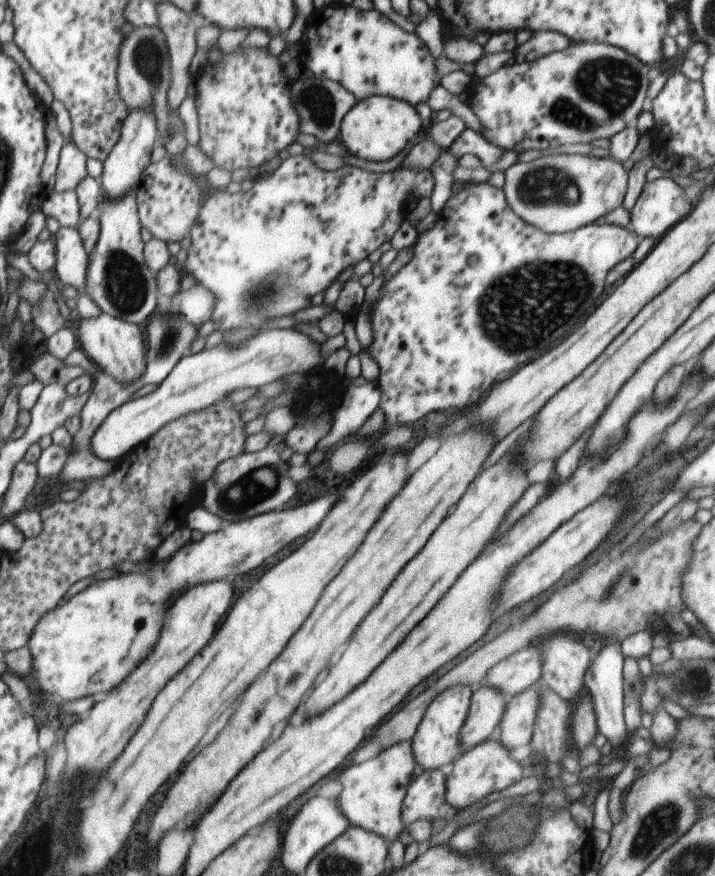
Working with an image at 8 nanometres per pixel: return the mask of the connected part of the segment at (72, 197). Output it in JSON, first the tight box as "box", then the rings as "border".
{"box":[44,190,82,228],"border":[[[54,190],[52,198],[44,204],[44,212],[48,217],[58,220],[61,226],[78,228],[78,224],[82,222],[82,206],[78,191],[56,192]]]}

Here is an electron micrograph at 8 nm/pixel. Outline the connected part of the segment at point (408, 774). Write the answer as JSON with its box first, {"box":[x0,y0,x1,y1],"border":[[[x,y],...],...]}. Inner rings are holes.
{"box":[340,739,414,843],"border":[[[411,739],[394,744],[371,759],[358,759],[354,766],[342,771],[340,782],[344,784],[344,796],[340,796],[340,806],[352,825],[384,836],[384,840],[391,843],[402,832],[400,806],[412,784],[414,766]]]}

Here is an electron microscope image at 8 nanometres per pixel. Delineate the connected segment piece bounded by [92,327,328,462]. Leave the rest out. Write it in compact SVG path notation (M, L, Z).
M294 327L266 330L240 346L222 342L211 350L184 357L168 380L152 394L127 402L108 416L92 440L92 450L104 460L121 462L133 450L152 440L170 422L192 412L206 410L228 398L238 388L258 389L290 374L312 372L328 360L322 357L322 345Z

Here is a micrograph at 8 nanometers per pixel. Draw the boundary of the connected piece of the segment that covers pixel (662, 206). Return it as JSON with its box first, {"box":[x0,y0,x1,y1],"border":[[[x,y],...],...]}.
{"box":[630,177,690,239],"border":[[[660,177],[644,184],[630,212],[635,235],[654,239],[666,235],[666,230],[690,214],[690,202],[672,178]]]}

